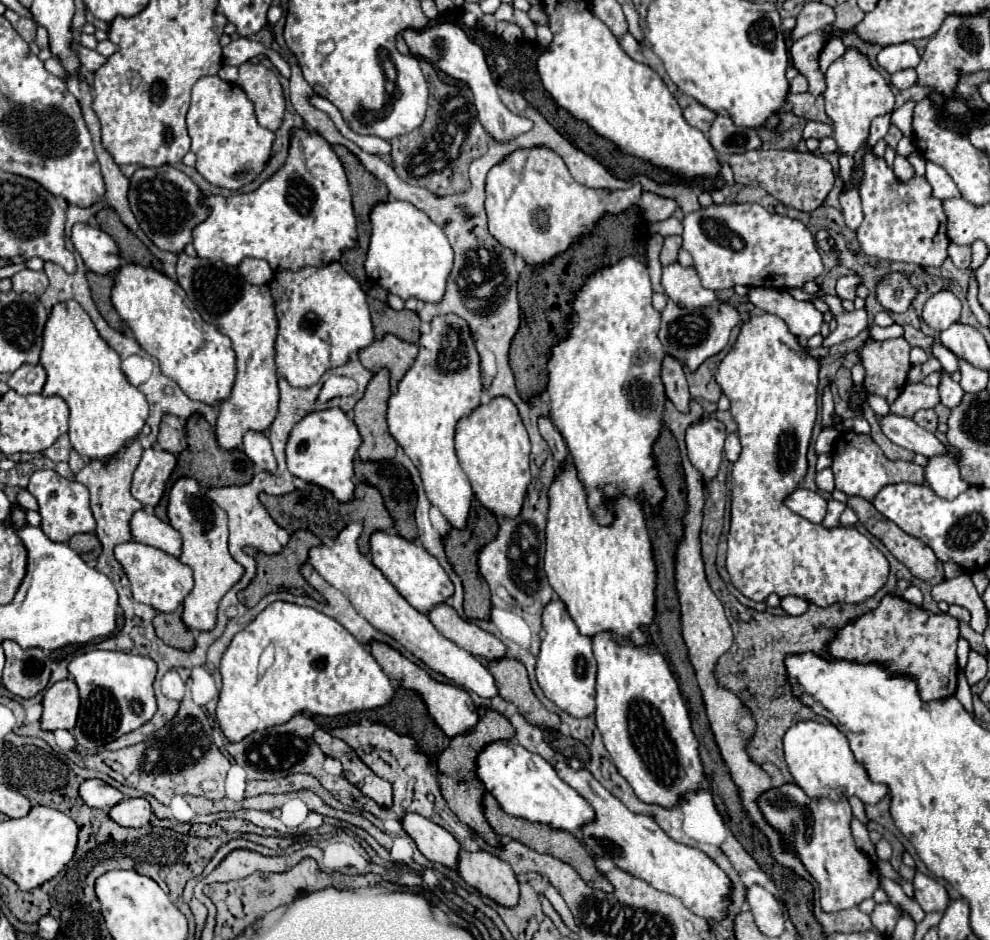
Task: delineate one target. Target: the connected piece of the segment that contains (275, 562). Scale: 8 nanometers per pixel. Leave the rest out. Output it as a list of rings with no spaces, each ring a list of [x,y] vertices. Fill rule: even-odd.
[[[298,529],[298,531],[292,533],[292,537],[290,537],[288,545],[282,549],[282,553],[266,555],[266,553],[260,553],[260,551],[258,551],[258,553],[254,555],[256,561],[258,561],[258,571],[256,571],[254,579],[250,581],[250,585],[238,593],[240,603],[246,605],[246,607],[254,607],[264,595],[274,593],[274,591],[290,591],[290,593],[294,593],[294,595],[308,595],[308,597],[312,597],[312,599],[324,603],[324,597],[322,597],[312,585],[308,585],[306,579],[304,579],[304,577],[300,575],[300,571],[298,571],[300,565],[308,561],[308,549],[314,547],[314,545],[320,545],[320,543],[322,543],[322,541],[320,541],[314,533],[310,533],[310,531],[306,531],[306,529]]]

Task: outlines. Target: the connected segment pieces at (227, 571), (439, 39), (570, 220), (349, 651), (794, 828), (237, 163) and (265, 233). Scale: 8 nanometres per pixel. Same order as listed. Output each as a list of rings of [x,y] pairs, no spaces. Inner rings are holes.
[[[180,477],[168,493],[168,519],[170,525],[182,535],[180,561],[194,573],[194,589],[184,599],[182,621],[188,629],[208,631],[216,625],[216,609],[228,589],[242,577],[244,567],[228,553],[228,515],[206,495],[200,495],[194,477]]]
[[[438,23],[438,25],[432,25],[432,27],[418,29],[418,31],[416,29],[406,29],[404,31],[404,41],[408,43],[412,55],[428,59],[434,67],[442,69],[444,73],[448,73],[454,79],[464,81],[472,89],[474,105],[476,105],[480,123],[484,125],[484,129],[492,137],[496,137],[498,141],[508,141],[508,139],[512,139],[512,137],[516,137],[516,135],[520,135],[528,129],[532,129],[532,121],[528,117],[512,113],[500,101],[498,91],[496,91],[496,83],[492,79],[490,67],[488,67],[486,57],[484,57],[484,51],[464,33],[464,29],[460,25],[456,25],[456,23]]]
[[[544,145],[516,149],[486,175],[488,231],[502,245],[520,253],[528,265],[542,265],[590,231],[604,213],[620,213],[640,197],[640,183],[630,189],[592,189],[574,181],[562,157]]]
[[[274,601],[246,629],[234,635],[234,639],[230,641],[220,661],[220,673],[222,673],[224,685],[220,691],[216,717],[218,717],[222,733],[232,743],[242,741],[244,737],[256,731],[282,725],[290,717],[302,711],[310,711],[314,715],[344,715],[350,711],[382,707],[384,703],[392,699],[392,693],[394,693],[388,675],[370,655],[370,651],[366,651],[364,645],[358,643],[336,619],[312,607],[300,607],[288,601]],[[268,645],[274,645],[276,659],[272,667],[266,669],[264,677],[260,677],[258,659]]]
[[[784,783],[764,791],[756,803],[766,823],[782,835],[784,849],[794,853],[818,883],[822,911],[836,913],[852,909],[874,895],[880,873],[870,857],[854,845],[850,831],[852,809],[846,797],[840,801],[812,801],[796,783]]]
[[[202,77],[194,89],[192,89],[192,103],[190,111],[186,117],[188,123],[188,133],[192,139],[192,151],[196,153],[196,169],[212,183],[218,187],[226,189],[240,189],[242,185],[254,181],[258,173],[262,171],[264,163],[270,157],[270,147],[274,141],[274,133],[270,129],[264,129],[258,125],[254,117],[254,107],[248,101],[246,93],[236,85],[236,83],[226,83],[220,77]]]
[[[292,129],[284,165],[274,175],[270,175],[256,191],[236,193],[232,197],[202,193],[200,203],[210,213],[208,219],[198,223],[192,231],[194,249],[200,257],[210,261],[224,261],[226,265],[236,267],[244,257],[256,257],[266,259],[274,271],[300,269],[304,265],[324,267],[338,261],[342,249],[356,247],[356,217],[352,211],[350,185],[338,155],[318,131]]]

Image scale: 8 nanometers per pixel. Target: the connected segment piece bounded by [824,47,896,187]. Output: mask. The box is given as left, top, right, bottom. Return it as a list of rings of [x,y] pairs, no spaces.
[[[848,47],[846,53],[828,67],[826,85],[828,85],[824,91],[826,113],[834,121],[834,135],[832,137],[842,151],[840,175],[844,177],[846,187],[848,187],[850,185],[850,171],[854,167],[852,153],[866,143],[872,119],[878,115],[886,115],[886,113],[894,111],[896,97],[894,97],[890,85],[886,83],[886,79],[882,77],[882,73],[872,67],[870,57],[860,53],[856,47]]]

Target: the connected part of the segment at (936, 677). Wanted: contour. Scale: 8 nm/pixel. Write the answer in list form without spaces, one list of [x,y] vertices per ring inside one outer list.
[[[886,593],[876,609],[836,629],[836,635],[828,643],[828,653],[850,661],[880,661],[892,671],[914,675],[918,679],[920,697],[924,701],[934,701],[950,697],[956,691],[958,637],[960,621],[956,617],[948,613],[936,615],[900,595]]]

